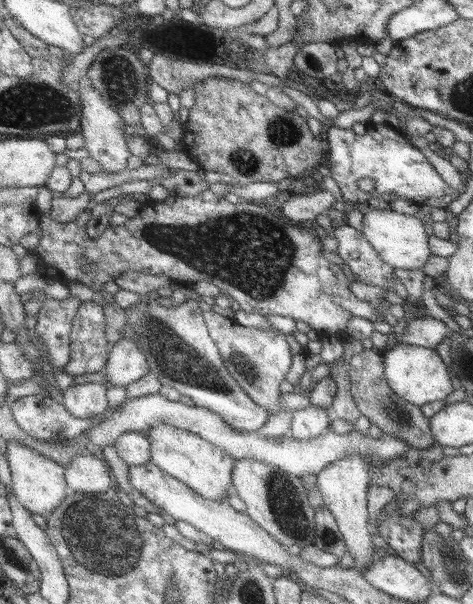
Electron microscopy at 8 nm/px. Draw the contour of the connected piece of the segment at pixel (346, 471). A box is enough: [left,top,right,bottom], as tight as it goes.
[318,455,375,574]

